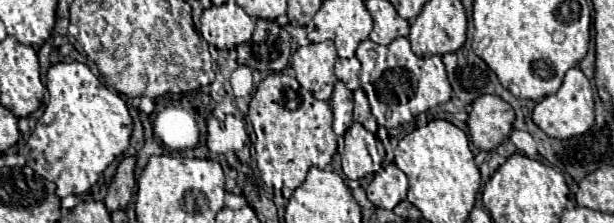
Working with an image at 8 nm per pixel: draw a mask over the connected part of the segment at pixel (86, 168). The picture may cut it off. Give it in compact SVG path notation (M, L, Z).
M57 63L47 71L49 105L25 145L27 165L57 185L57 195L79 195L129 147L133 119L119 93L101 87L85 63Z

